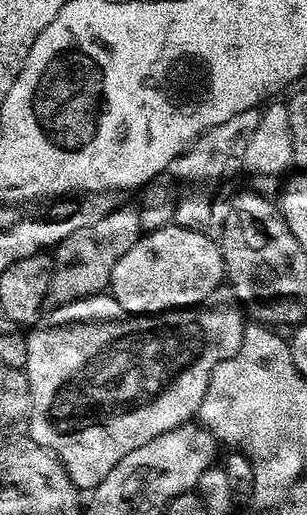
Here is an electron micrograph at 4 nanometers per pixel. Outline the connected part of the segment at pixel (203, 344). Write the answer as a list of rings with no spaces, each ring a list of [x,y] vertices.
[[[111,295],[83,297],[65,305],[49,308],[43,314],[39,324],[31,330],[33,333],[27,334],[26,363],[23,367],[30,383],[30,419],[27,436],[32,437],[34,443],[46,447],[60,460],[66,475],[70,475],[77,489],[81,491],[95,489],[98,483],[102,483],[102,479],[106,479],[106,475],[110,475],[110,471],[114,471],[114,467],[120,460],[130,455],[130,451],[142,447],[142,443],[150,443],[150,439],[158,439],[158,435],[166,435],[166,431],[174,431],[174,427],[189,424],[195,418],[192,416],[200,413],[202,395],[206,395],[206,387],[210,383],[210,375],[214,367],[218,367],[218,363],[230,359],[238,351],[238,347],[242,345],[242,335],[246,324],[245,314],[235,300],[216,300],[209,300],[202,305],[191,305],[189,309],[168,309],[164,313],[154,314],[127,313]]]

